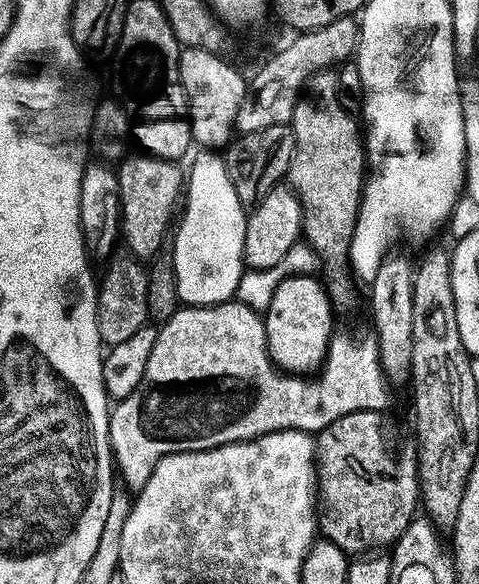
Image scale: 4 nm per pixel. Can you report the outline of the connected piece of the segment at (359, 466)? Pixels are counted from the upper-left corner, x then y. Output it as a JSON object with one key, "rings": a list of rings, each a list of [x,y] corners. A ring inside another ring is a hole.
{"rings":[[[353,412],[344,414],[344,418],[336,418],[328,427],[322,429],[316,436],[316,484],[320,491],[316,496],[316,515],[318,517],[318,532],[327,540],[331,540],[340,550],[344,550],[347,557],[362,558],[375,550],[386,550],[394,545],[408,530],[410,521],[415,519],[416,513],[420,508],[420,489],[418,487],[418,458],[413,447],[402,448],[398,453],[394,453],[394,444],[390,441],[390,436],[386,433],[386,424],[382,421],[382,412]]]}

